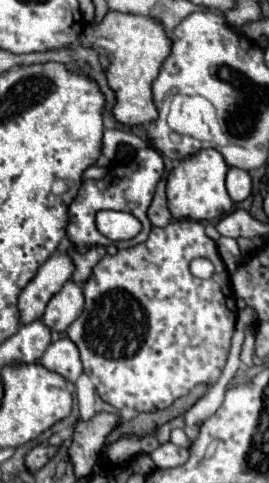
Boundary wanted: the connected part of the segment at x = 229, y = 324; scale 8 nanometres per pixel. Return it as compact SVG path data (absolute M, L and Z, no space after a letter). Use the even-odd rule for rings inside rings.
M174 220L164 228L152 228L146 242L118 250L114 256L104 256L84 284L84 296L86 314L66 334L78 346L84 372L92 374L100 398L116 410L164 410L174 400L186 396L196 384L214 384L222 374L236 324L236 298L230 288L230 274L214 240L206 236L202 222ZM194 258L208 258L214 264L212 278L200 280L190 274L188 264Z

